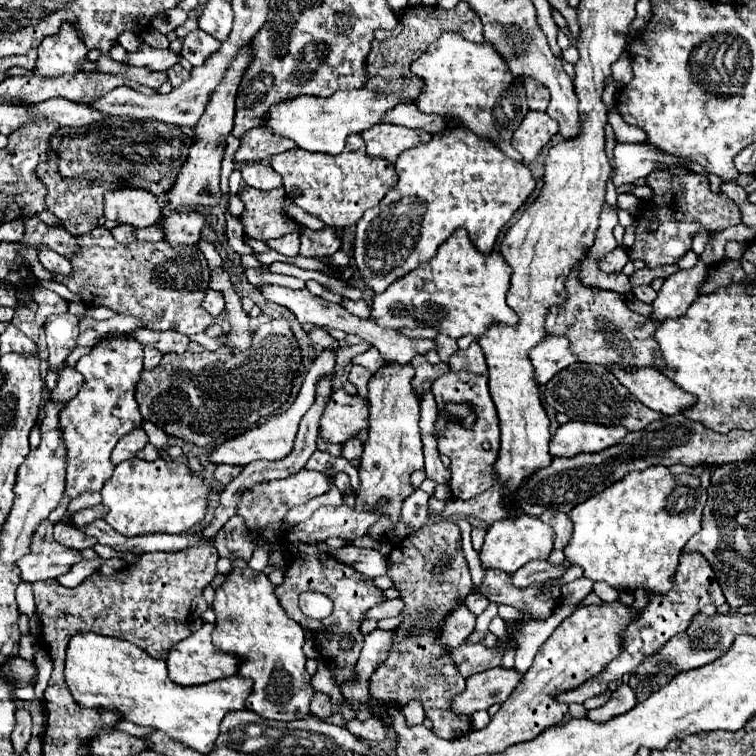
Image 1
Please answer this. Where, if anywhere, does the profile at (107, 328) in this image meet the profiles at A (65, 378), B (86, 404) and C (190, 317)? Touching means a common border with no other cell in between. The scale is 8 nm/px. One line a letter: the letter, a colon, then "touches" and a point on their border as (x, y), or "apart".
A: apart
B: touches (114, 335)
C: touches (132, 316)

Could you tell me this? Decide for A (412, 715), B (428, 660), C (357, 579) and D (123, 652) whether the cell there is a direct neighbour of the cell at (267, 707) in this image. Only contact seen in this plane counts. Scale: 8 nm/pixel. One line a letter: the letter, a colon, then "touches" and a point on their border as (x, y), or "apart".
A: apart
B: apart
C: touches (284, 610)
D: touches (251, 687)

